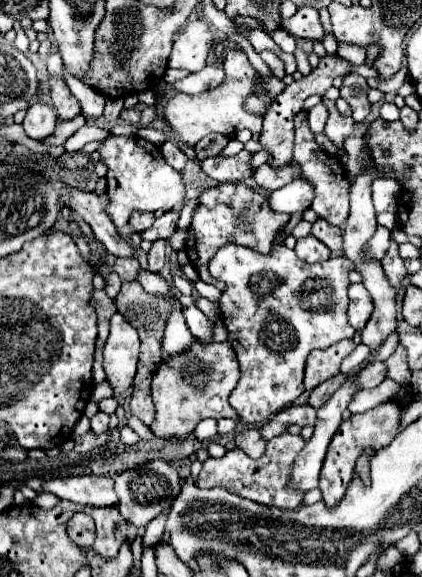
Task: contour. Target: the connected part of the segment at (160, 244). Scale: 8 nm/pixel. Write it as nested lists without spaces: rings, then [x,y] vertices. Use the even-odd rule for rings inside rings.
[[[155,240],[148,252],[148,270],[159,272],[165,265],[165,246],[167,240]]]

